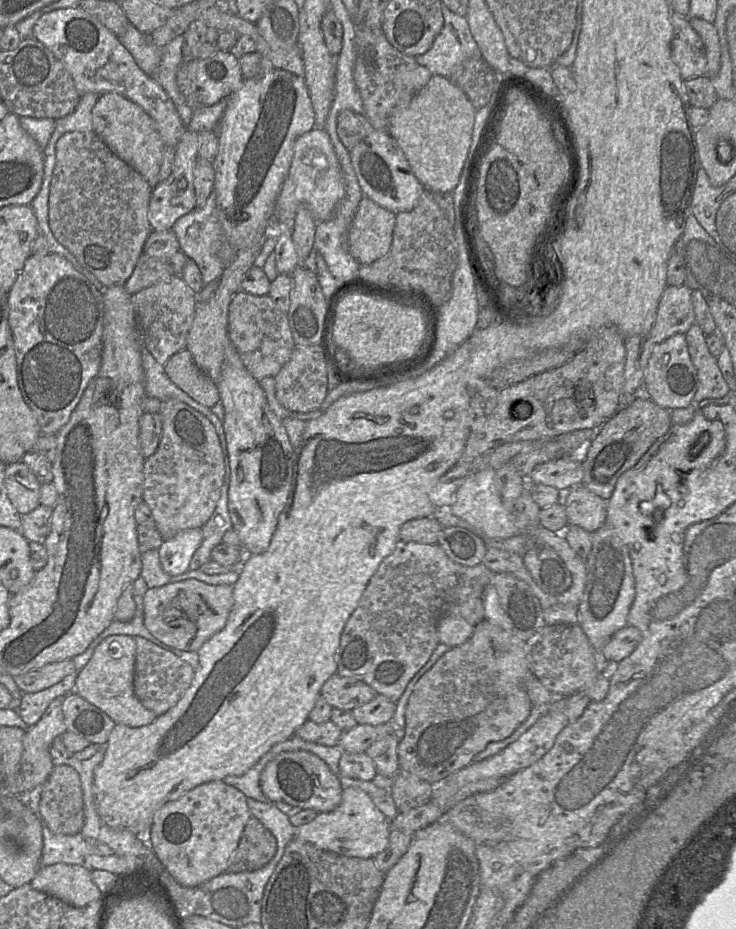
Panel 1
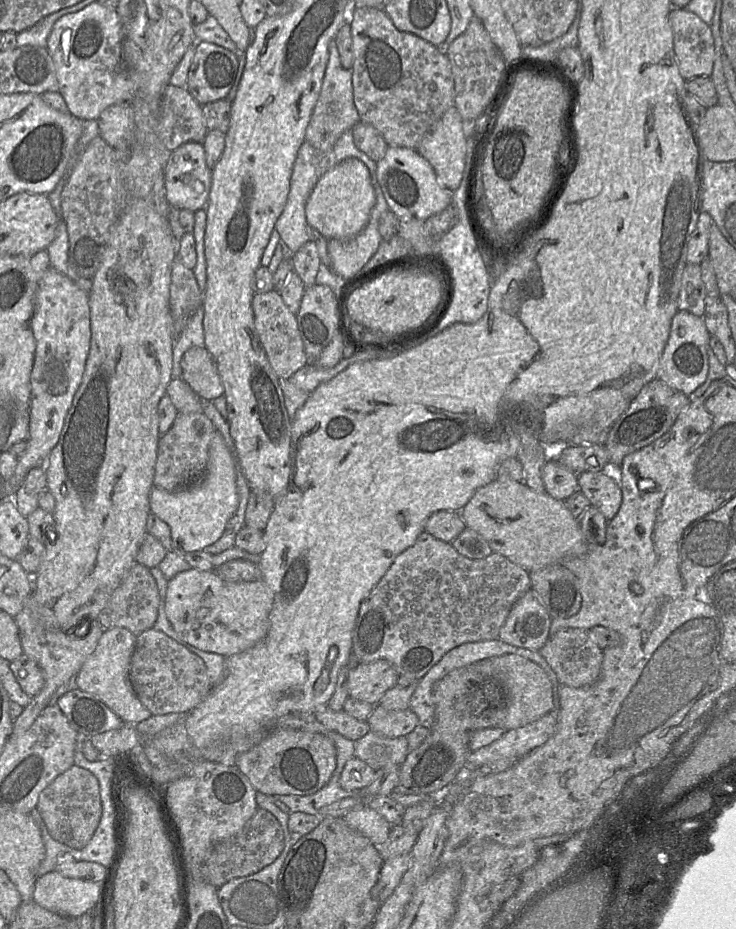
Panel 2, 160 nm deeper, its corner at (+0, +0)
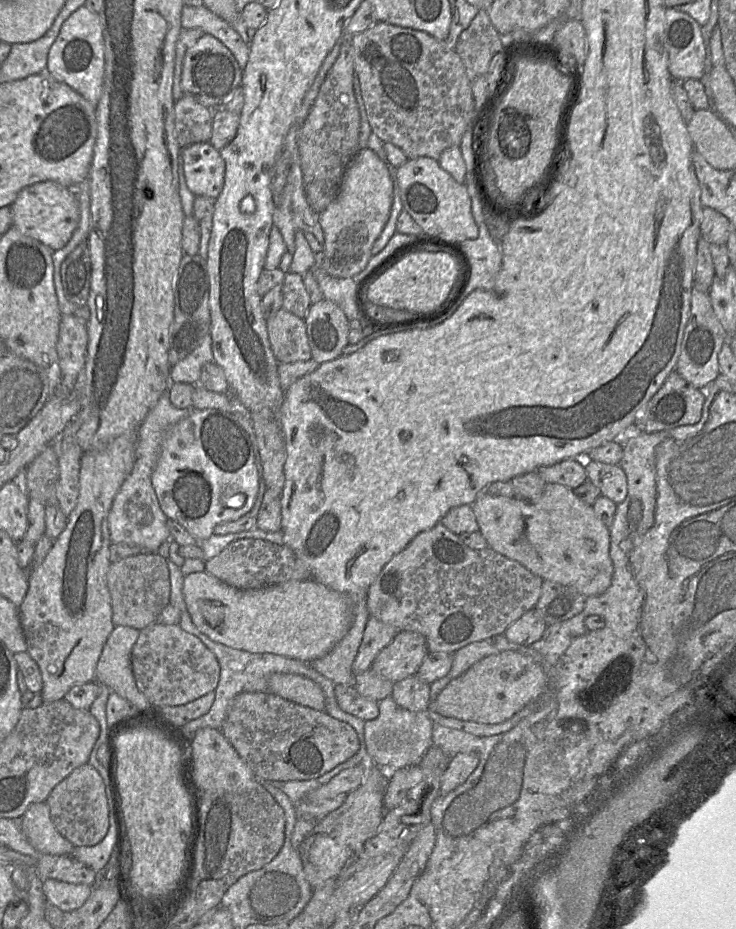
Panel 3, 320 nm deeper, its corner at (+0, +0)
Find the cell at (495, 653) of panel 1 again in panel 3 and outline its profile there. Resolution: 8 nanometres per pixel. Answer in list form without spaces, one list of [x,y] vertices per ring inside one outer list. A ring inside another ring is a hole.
[[[417,764],[390,771],[389,783],[383,796],[385,810],[398,806],[407,792],[422,779],[422,771]]]

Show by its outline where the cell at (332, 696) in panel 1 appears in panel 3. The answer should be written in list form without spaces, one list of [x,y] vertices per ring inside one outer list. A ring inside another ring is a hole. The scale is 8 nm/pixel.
[[[399,631],[372,662],[371,669],[393,683],[415,675],[429,653],[425,637],[414,631]]]

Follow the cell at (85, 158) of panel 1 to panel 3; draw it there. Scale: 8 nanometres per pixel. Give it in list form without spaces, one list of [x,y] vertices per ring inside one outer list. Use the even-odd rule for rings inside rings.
[[[88,242],[79,244],[62,262],[61,281],[66,297],[75,305],[87,304],[92,265]]]

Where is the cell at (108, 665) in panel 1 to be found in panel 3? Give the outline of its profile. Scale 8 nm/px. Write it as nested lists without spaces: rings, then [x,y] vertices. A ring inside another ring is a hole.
[[[129,626],[114,627],[99,657],[94,681],[106,685],[137,709],[143,709],[151,703],[138,689],[131,664],[132,649],[139,633],[140,630]]]

